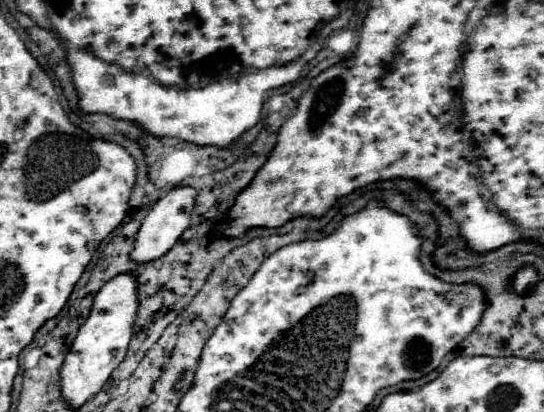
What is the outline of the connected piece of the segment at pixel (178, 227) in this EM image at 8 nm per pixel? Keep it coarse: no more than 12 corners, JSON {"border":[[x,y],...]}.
{"border":[[173,188],[145,216],[131,260],[167,254],[189,226],[193,188]]}

